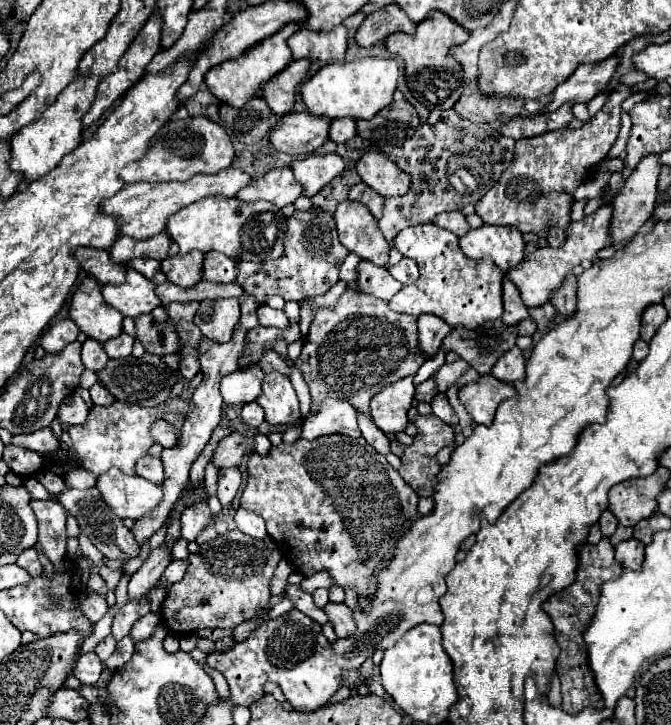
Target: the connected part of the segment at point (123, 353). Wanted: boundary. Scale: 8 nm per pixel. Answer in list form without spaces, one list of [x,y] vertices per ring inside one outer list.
[[[121,333],[119,337],[115,339],[109,339],[103,347],[107,351],[107,355],[111,359],[123,359],[123,357],[129,357],[131,355],[131,349],[133,349],[133,337],[127,335],[127,333]]]

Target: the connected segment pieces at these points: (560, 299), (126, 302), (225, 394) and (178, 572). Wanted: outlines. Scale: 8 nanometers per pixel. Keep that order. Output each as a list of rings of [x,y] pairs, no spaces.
[[[571,273],[567,277],[567,281],[563,283],[563,289],[557,289],[557,293],[553,293],[553,297],[550,297],[550,302],[555,307],[559,315],[563,317],[571,317],[576,310],[576,289],[577,279],[576,276]]]
[[[127,269],[127,279],[123,285],[105,285],[103,297],[125,317],[151,313],[161,303],[155,295],[155,283],[135,269]]]
[[[251,365],[247,369],[237,369],[223,377],[221,381],[221,397],[225,405],[251,403],[259,397],[263,383],[263,371],[259,365]]]
[[[188,560],[172,561],[161,576],[159,583],[162,586],[170,587],[176,582],[179,582],[183,578],[188,566]]]

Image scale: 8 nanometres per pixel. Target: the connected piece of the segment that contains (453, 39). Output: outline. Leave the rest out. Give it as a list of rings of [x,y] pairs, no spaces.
[[[431,11],[419,25],[415,35],[407,33],[393,33],[387,37],[385,45],[391,53],[403,57],[405,61],[405,79],[415,95],[425,107],[429,109],[453,109],[455,101],[459,101],[459,93],[463,93],[463,67],[455,57],[449,55],[449,49],[461,41],[467,41],[471,33],[457,25],[457,21],[451,21],[445,13]]]

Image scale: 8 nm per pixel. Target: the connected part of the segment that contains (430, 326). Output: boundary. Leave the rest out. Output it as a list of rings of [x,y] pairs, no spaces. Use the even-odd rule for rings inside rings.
[[[421,315],[419,317],[419,347],[427,353],[437,353],[441,341],[451,333],[453,327],[449,327],[443,319],[435,315]]]

